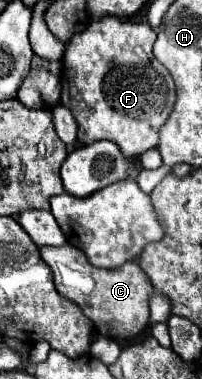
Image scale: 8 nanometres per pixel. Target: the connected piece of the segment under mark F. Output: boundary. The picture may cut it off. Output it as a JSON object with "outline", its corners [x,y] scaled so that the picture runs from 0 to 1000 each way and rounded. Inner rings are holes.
{"outline":[[[510,45],[351,98],[312,150],[302,277],[371,309],[401,383],[500,367],[569,372],[629,420],[777,388],[787,340],[866,277],[866,224],[837,187],[748,140],[767,103],[777,87],[728,61],[649,61],[589,45]],[[668,119],[708,124],[718,161],[649,135]]]}

